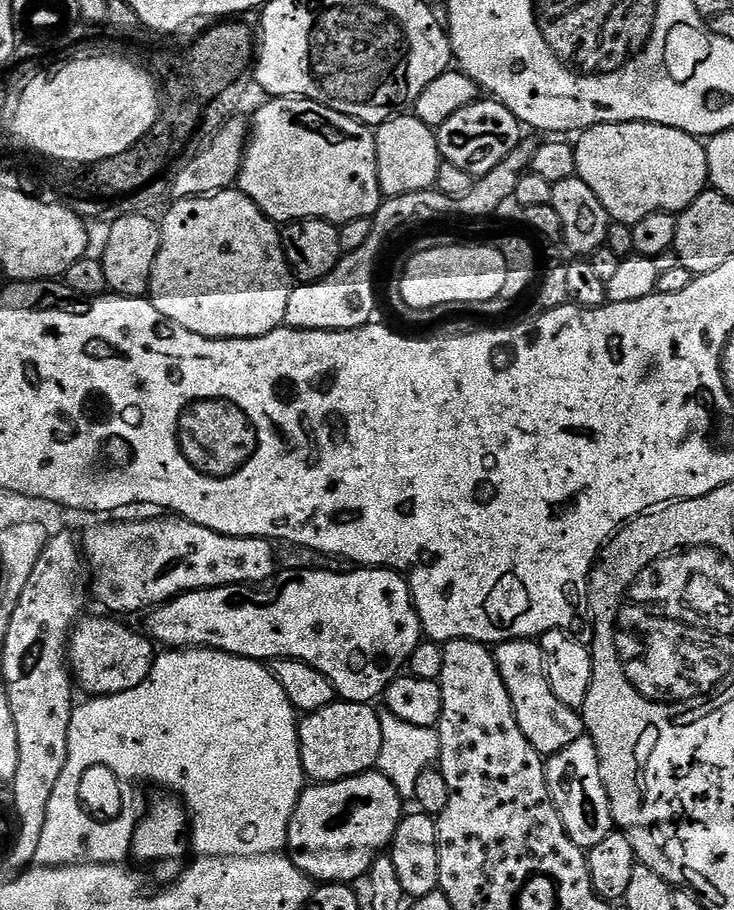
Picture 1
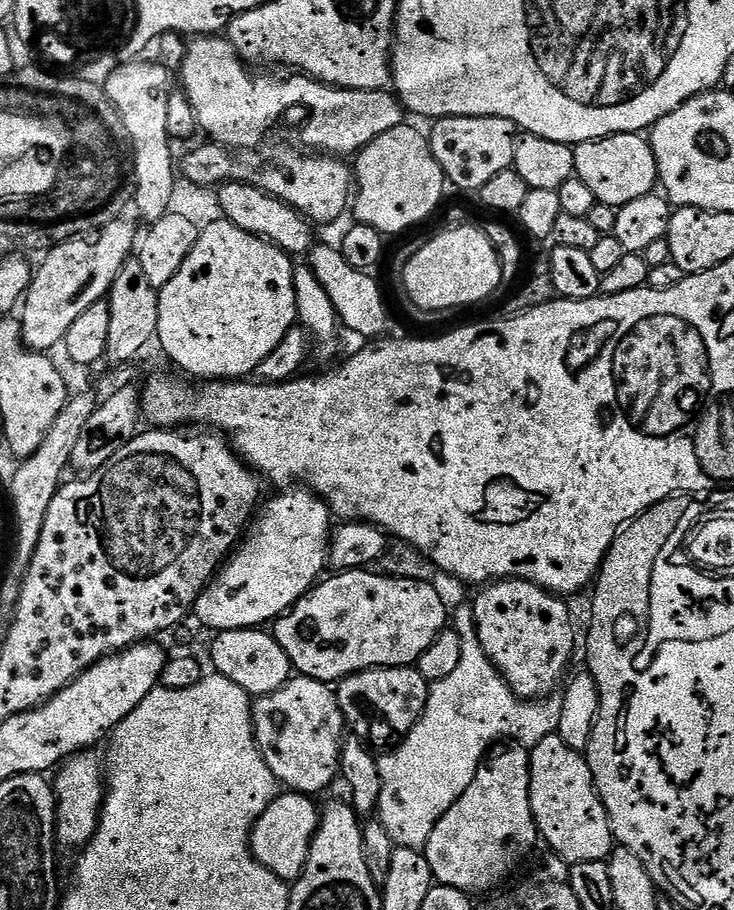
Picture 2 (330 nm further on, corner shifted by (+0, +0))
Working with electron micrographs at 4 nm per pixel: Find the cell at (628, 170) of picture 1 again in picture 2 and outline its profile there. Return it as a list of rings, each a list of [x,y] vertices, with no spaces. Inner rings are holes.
[[[623,132],[617,136],[607,136],[601,140],[587,140],[585,144],[575,145],[574,166],[576,167],[575,179],[586,182],[586,186],[590,186],[590,190],[594,190],[594,198],[597,202],[609,204],[611,208],[617,210],[624,204],[649,195],[655,189],[652,187],[657,187],[658,184],[654,150],[651,143],[638,132]]]

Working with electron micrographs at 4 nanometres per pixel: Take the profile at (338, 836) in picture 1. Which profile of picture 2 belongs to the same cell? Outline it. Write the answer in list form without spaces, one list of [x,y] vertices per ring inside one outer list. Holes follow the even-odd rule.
[[[285,791],[266,806],[266,810],[256,820],[252,828],[252,856],[266,870],[270,870],[278,879],[295,882],[304,873],[304,863],[308,860],[308,850],[320,826],[320,812],[311,795]]]

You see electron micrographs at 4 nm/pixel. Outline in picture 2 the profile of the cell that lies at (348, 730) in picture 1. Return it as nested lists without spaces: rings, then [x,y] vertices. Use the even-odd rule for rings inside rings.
[[[293,675],[274,694],[259,697],[253,703],[252,725],[266,766],[285,789],[317,794],[338,780],[346,721],[329,685],[309,676]]]

